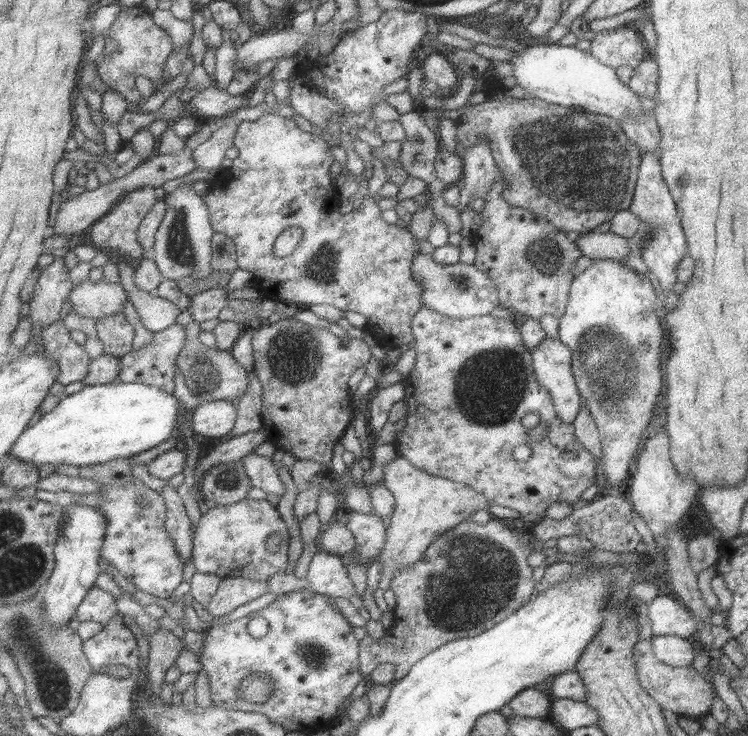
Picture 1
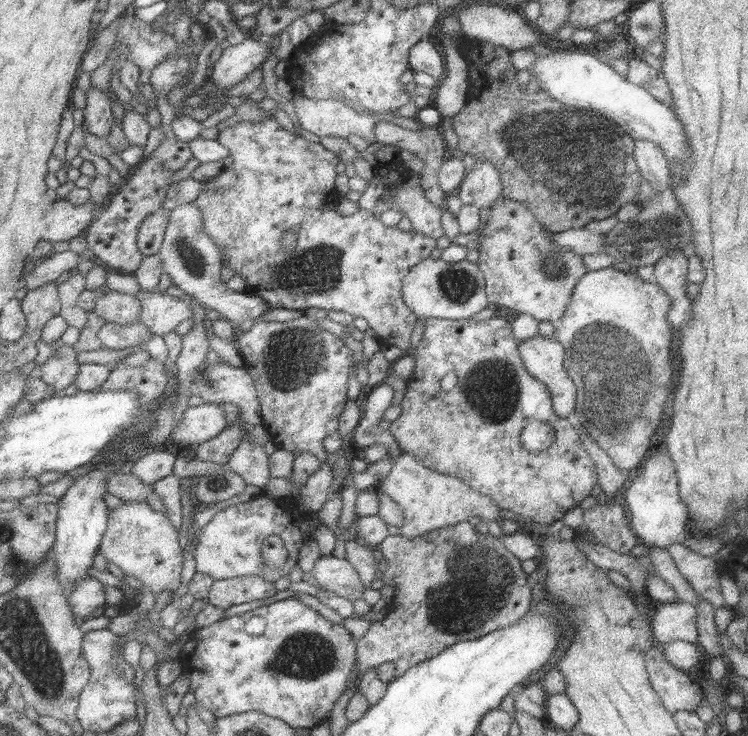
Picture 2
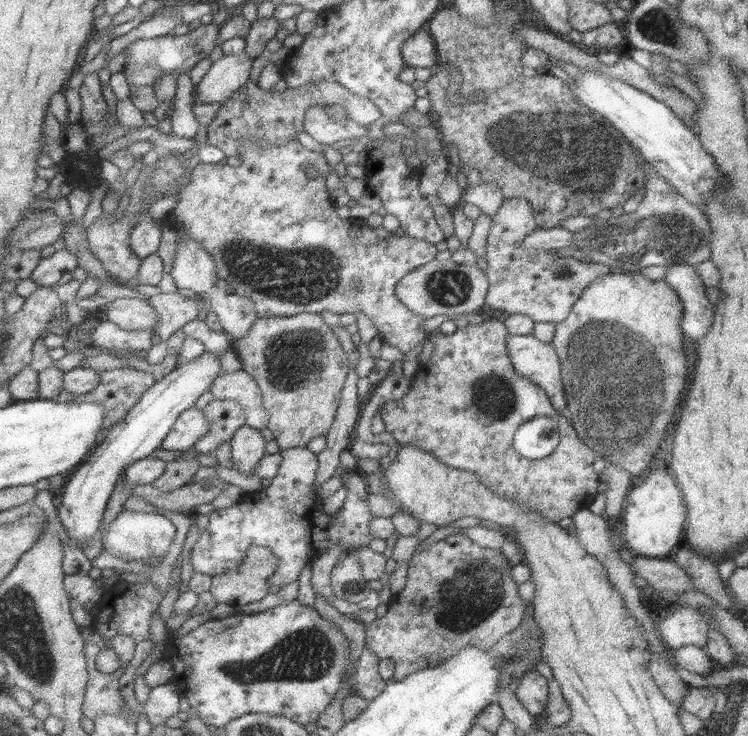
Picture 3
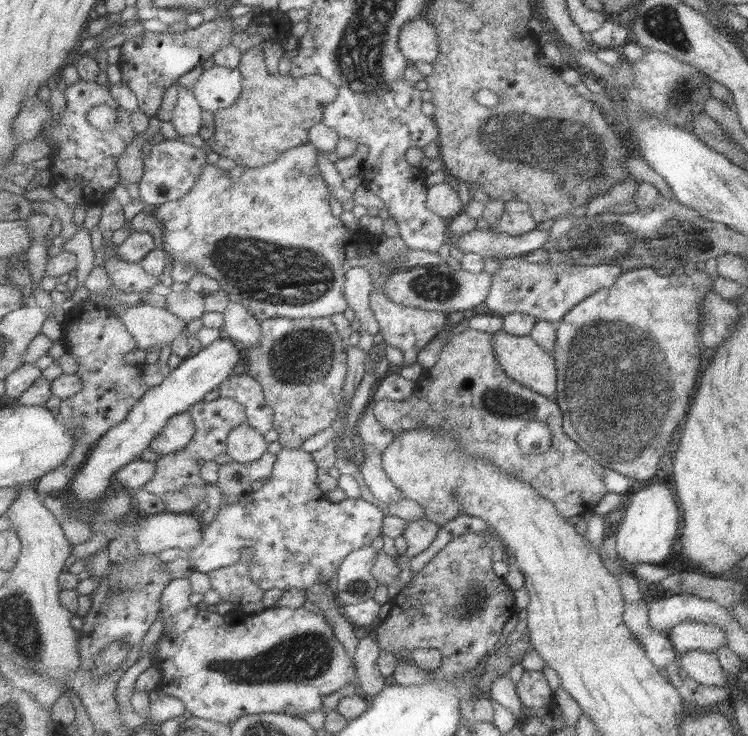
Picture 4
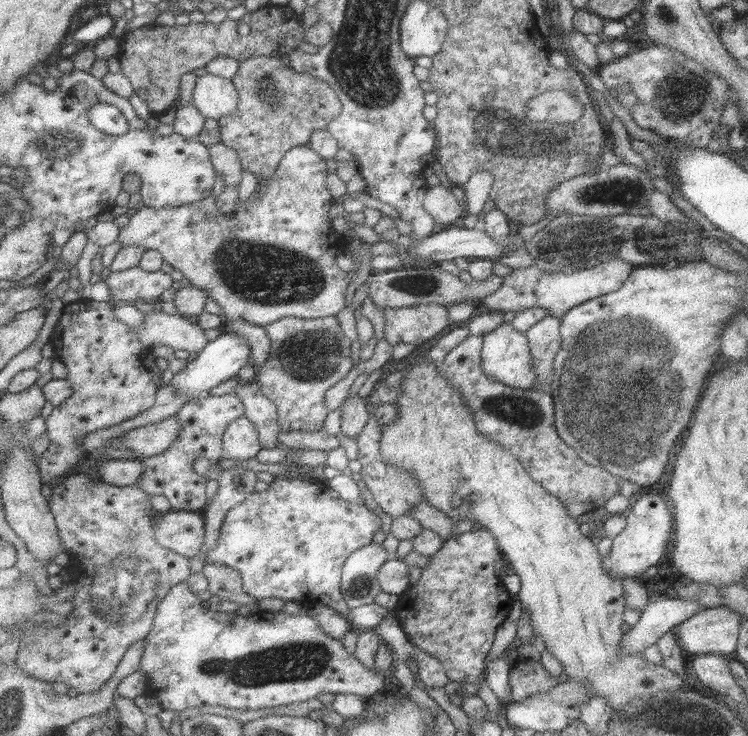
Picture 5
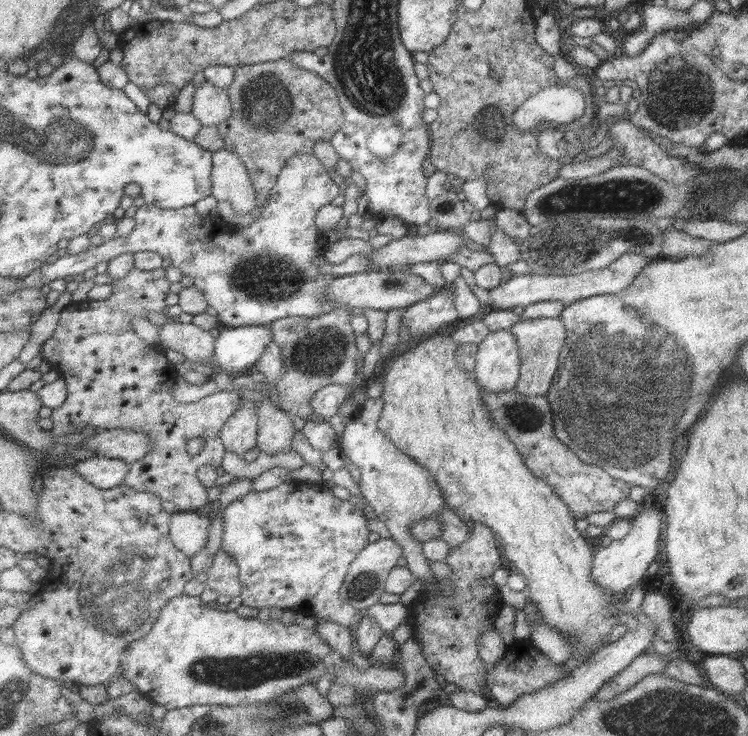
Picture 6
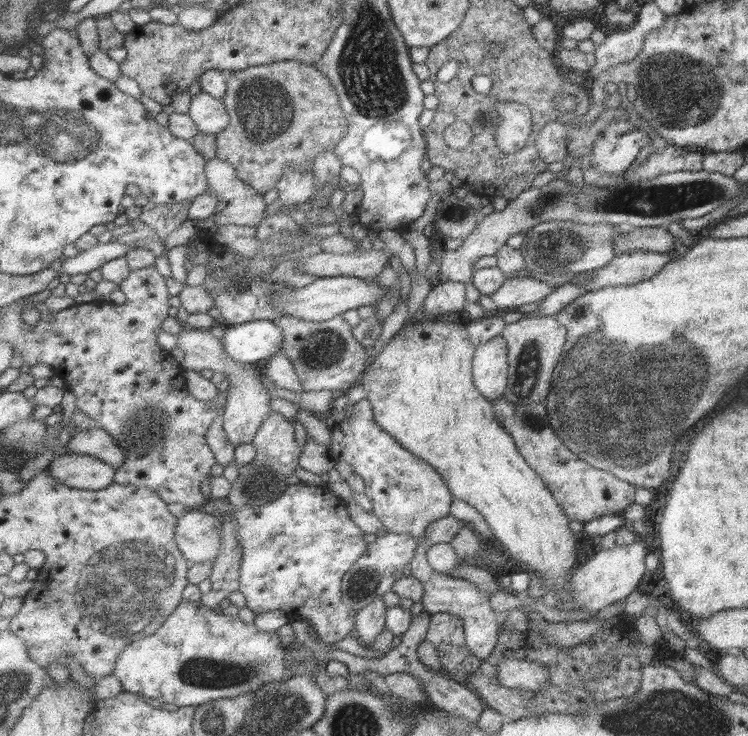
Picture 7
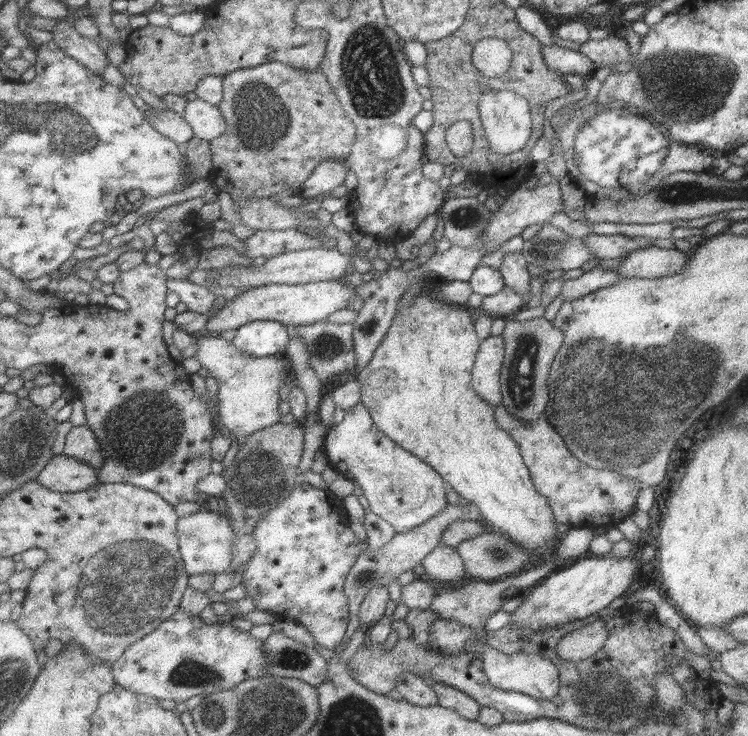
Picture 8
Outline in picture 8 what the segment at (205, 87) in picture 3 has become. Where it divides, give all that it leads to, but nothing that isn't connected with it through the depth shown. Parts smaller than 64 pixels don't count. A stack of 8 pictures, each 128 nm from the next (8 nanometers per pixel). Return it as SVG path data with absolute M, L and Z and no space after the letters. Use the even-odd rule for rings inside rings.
M198 97L187 103L184 117L201 140L215 140L228 130L228 122L220 108Z

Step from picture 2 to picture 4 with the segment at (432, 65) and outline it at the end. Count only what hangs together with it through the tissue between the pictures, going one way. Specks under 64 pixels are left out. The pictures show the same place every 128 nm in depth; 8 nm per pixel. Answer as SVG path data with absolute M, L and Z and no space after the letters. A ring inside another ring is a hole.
M422 15L414 16L400 28L399 49L409 64L432 63L438 53L438 36Z

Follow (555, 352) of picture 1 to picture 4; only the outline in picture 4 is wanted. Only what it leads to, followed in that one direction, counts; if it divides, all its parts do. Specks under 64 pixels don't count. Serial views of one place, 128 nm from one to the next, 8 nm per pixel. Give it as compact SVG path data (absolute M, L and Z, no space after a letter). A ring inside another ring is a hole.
M499 330L491 336L490 343L498 366L513 382L547 398L554 399L553 394L557 396L555 359L550 353L539 348L529 336L513 335Z

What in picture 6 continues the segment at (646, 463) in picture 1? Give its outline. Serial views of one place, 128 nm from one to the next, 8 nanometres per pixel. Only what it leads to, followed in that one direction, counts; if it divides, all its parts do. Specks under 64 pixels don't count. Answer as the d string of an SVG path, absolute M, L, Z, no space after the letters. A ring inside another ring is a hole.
M651 506L642 507L641 511L631 518L629 532L621 540L612 541L605 548L598 547L592 556L589 578L599 587L608 592L608 594L617 594L633 588L641 578L647 573L647 566L661 556L659 548L659 539L662 539L661 532L661 506L651 508Z

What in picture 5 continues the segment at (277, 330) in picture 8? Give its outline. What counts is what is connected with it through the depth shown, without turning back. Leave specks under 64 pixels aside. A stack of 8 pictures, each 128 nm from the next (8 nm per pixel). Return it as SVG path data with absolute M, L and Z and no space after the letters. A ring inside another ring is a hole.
M225 331L216 340L211 341L201 352L191 357L187 365L174 375L171 386L179 392L183 392L189 400L197 399L203 394L208 393L211 388L219 386L221 382L236 378L241 372L241 368L245 368L250 364L252 359L252 344L245 336Z

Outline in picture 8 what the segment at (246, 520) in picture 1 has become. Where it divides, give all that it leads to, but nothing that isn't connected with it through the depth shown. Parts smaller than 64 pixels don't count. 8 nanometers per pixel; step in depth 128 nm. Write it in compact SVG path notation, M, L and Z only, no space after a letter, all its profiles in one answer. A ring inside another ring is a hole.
M301 479L290 497L257 525L253 536L257 540L258 549L245 571L243 582L248 596L257 603L259 610L275 612L278 619L289 618L301 624L312 633L317 645L330 650L335 650L349 635L352 616L346 582L363 552L361 540L351 530L351 520L344 508L344 498L326 488L313 488Z

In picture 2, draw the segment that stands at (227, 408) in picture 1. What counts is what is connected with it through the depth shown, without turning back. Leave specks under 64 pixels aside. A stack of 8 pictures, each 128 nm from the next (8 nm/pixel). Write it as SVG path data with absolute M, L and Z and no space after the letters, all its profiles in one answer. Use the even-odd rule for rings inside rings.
M204 403L184 411L172 432L172 440L193 449L219 436L227 427L228 420L221 404Z

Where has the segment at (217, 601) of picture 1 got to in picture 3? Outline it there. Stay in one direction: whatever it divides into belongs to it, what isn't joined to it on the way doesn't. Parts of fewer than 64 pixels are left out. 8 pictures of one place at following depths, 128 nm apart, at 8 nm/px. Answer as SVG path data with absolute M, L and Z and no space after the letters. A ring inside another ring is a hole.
M251 546L246 552L245 560L233 570L217 574L212 580L211 592L216 599L237 608L252 602L260 601L269 594L269 577L277 570L279 559L273 554L272 549L263 546Z

